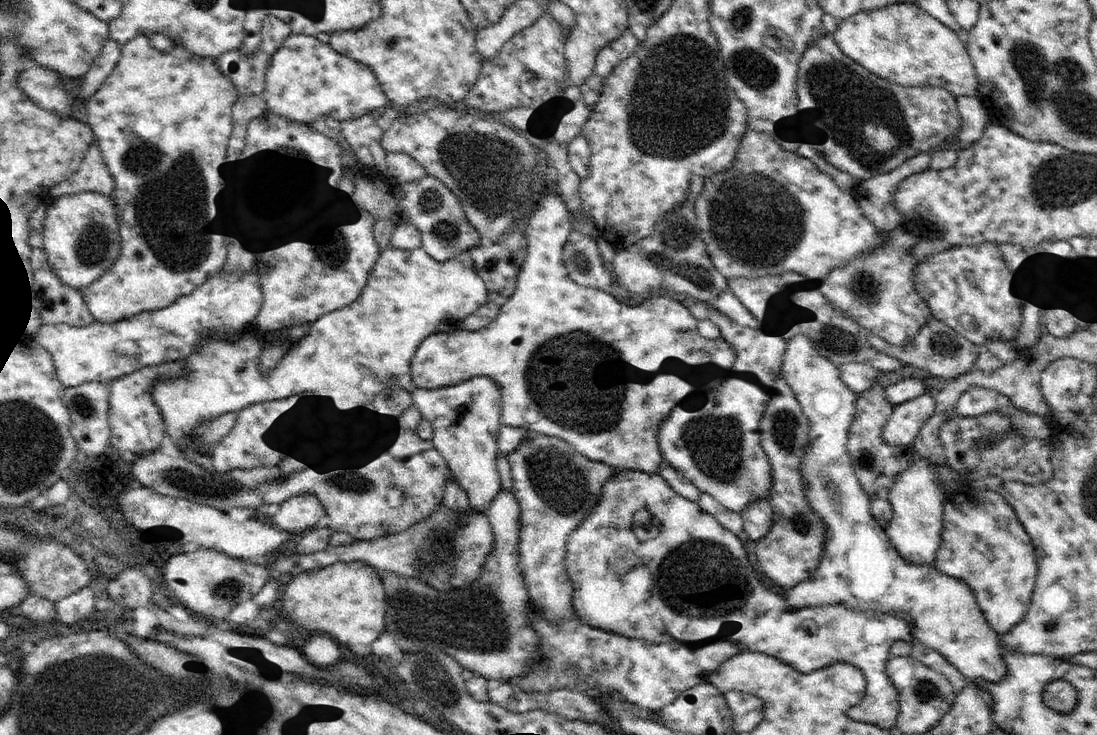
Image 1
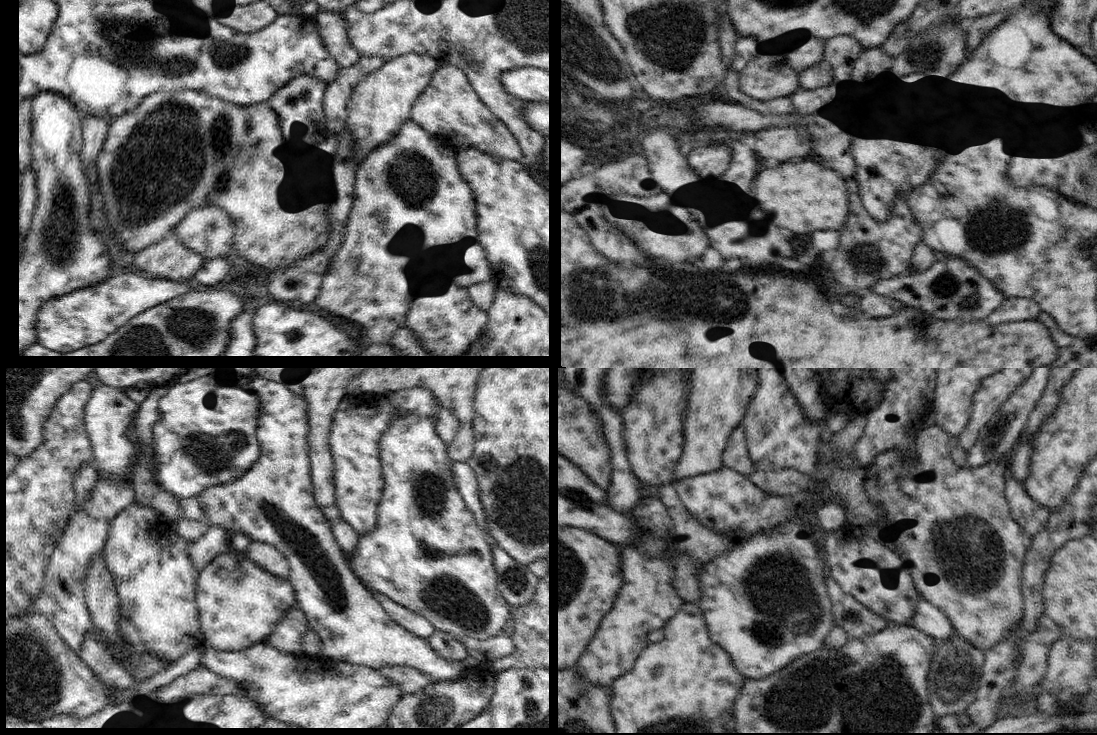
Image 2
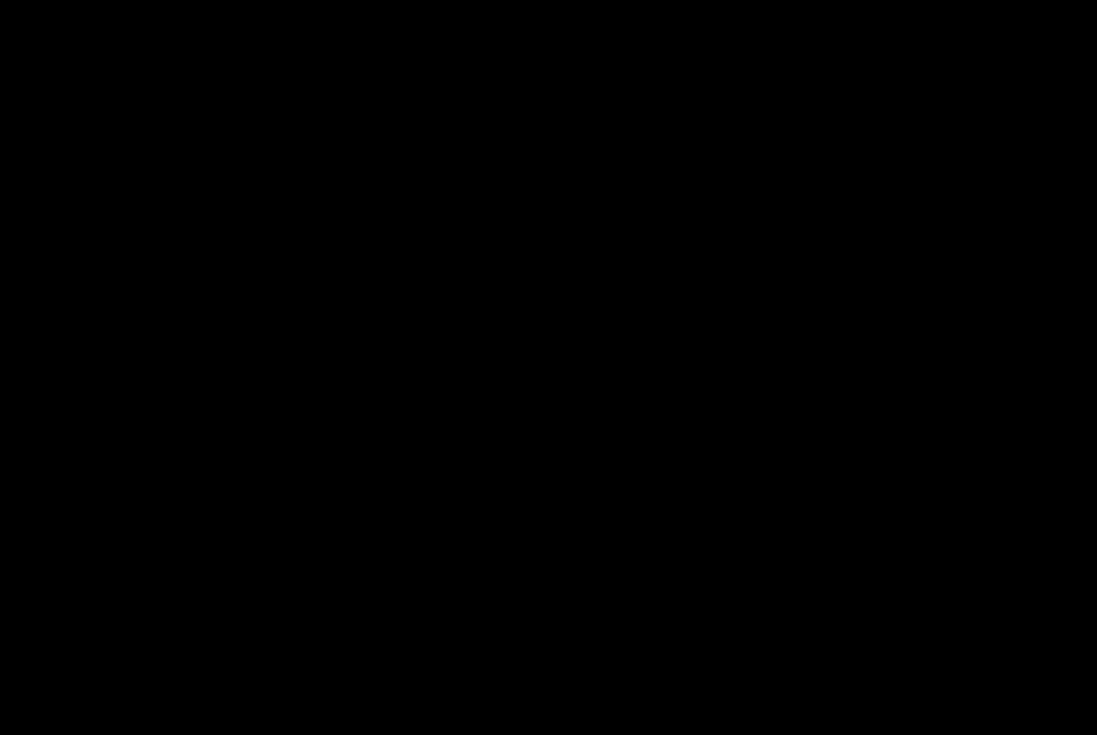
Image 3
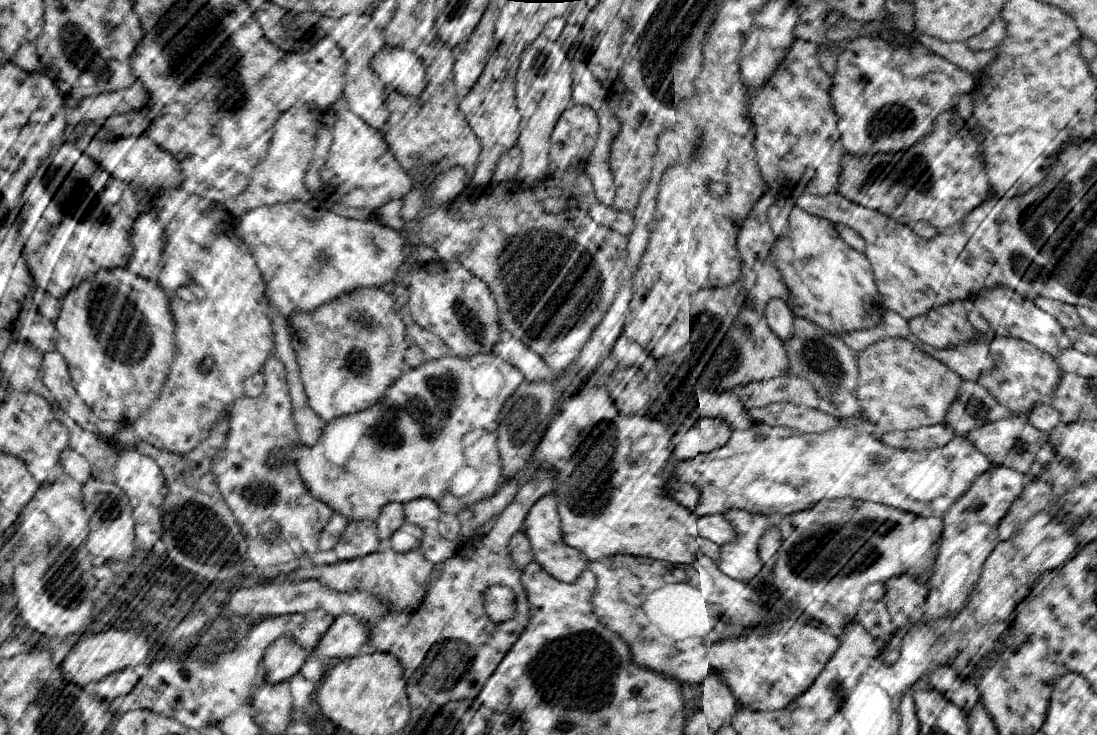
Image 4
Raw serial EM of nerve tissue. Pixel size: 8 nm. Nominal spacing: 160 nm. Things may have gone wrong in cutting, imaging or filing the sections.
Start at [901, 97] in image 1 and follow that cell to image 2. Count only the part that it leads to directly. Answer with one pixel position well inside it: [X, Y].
[275, 501]

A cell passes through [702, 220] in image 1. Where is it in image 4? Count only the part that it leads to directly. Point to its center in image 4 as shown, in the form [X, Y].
[825, 280]

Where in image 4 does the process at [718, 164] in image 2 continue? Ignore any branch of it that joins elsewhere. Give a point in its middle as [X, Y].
[286, 657]

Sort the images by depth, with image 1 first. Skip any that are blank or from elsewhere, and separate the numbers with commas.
1, 4, 2

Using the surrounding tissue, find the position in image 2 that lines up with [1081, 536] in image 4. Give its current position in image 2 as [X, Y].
[399, 129]

